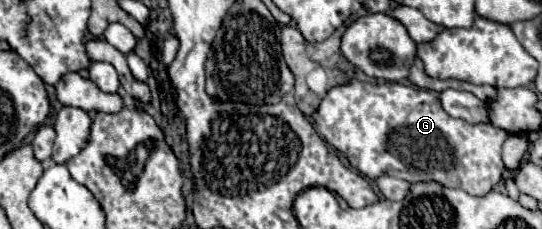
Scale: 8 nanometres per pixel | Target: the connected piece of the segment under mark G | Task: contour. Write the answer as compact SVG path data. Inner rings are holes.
M350 81L346 85L332 87L322 99L318 111L314 113L316 133L338 149L354 169L364 177L376 179L378 175L392 175L402 181L438 181L444 187L458 187L470 195L486 195L500 179L504 163L500 149L504 139L510 135L490 123L472 125L462 119L452 119L436 99L434 91L418 89L402 83L382 83L372 85L368 81Z

